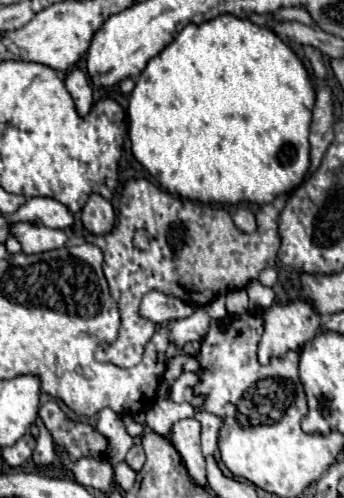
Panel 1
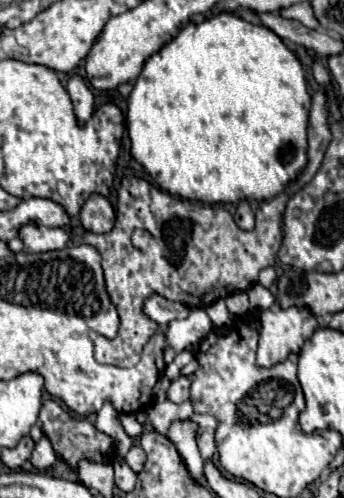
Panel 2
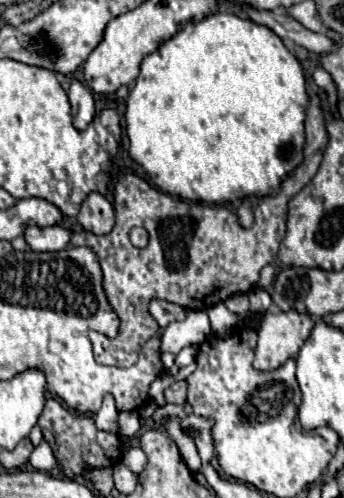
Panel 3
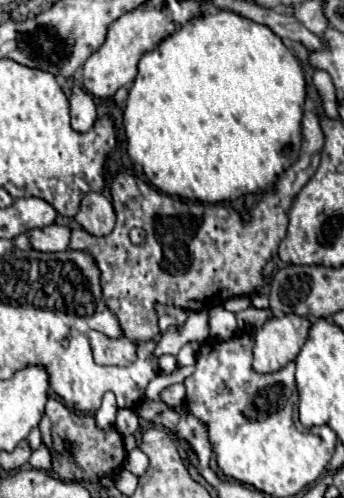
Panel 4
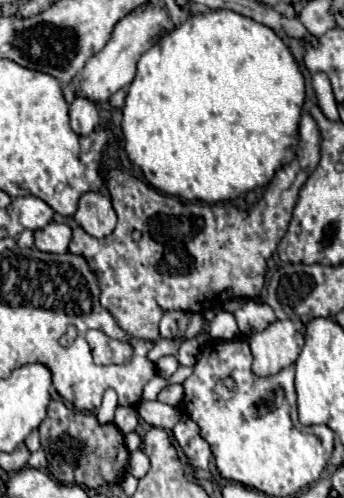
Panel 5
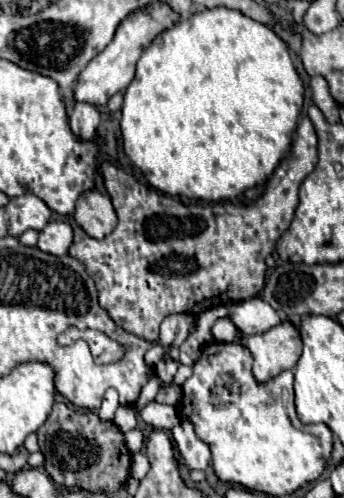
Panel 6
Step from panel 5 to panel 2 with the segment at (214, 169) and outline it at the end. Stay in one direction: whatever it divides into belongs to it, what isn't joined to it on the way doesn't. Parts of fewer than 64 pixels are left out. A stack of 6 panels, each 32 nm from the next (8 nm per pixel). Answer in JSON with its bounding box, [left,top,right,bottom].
[126,12,312,204]

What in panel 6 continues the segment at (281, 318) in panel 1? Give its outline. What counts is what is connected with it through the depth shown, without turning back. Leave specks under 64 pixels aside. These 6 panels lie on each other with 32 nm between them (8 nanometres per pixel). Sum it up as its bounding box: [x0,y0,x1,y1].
[236,320,302,382]

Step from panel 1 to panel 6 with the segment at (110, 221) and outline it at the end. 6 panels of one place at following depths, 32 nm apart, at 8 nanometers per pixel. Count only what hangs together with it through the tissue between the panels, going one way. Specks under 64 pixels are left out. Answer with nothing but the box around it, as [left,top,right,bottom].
[74,190,116,238]

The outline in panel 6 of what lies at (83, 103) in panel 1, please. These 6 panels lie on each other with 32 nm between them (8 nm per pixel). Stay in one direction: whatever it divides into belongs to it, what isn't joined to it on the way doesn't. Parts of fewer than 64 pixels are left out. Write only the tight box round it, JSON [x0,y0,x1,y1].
[70,104,100,138]

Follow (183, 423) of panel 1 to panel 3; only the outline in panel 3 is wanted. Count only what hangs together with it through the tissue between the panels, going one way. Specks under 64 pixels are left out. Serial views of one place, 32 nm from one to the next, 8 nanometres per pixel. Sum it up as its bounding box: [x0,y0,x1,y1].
[168,422,200,472]

